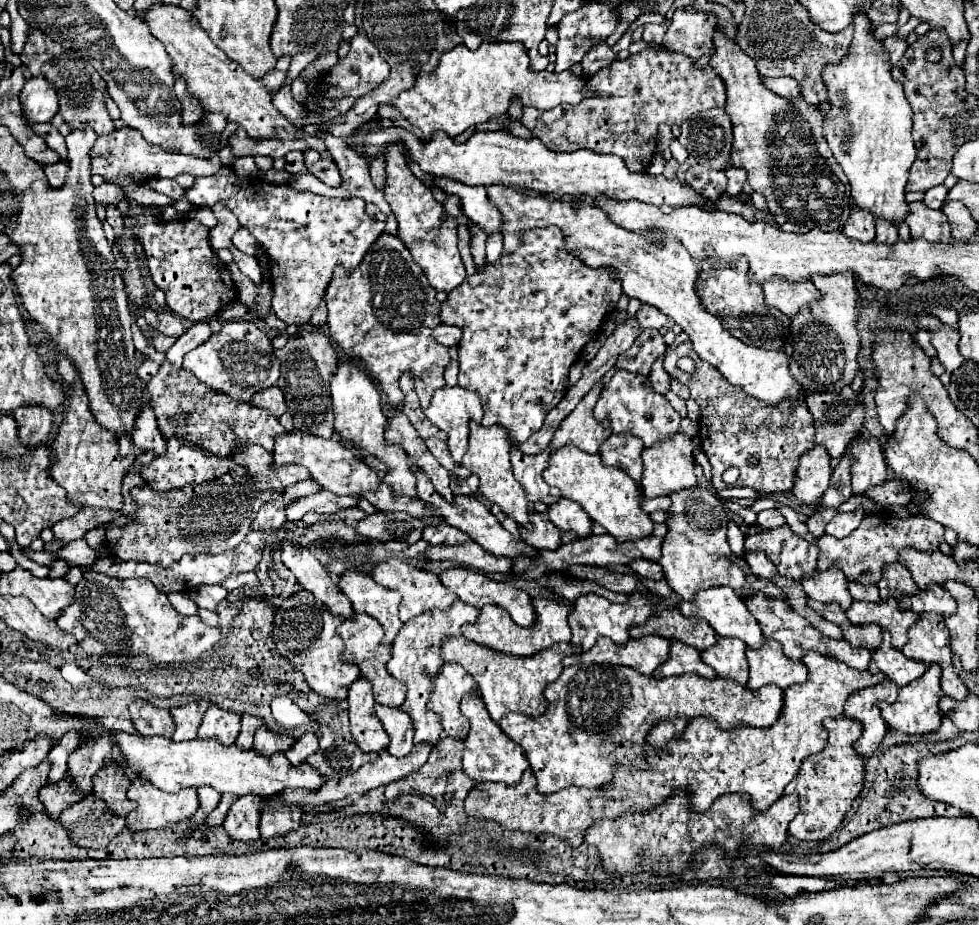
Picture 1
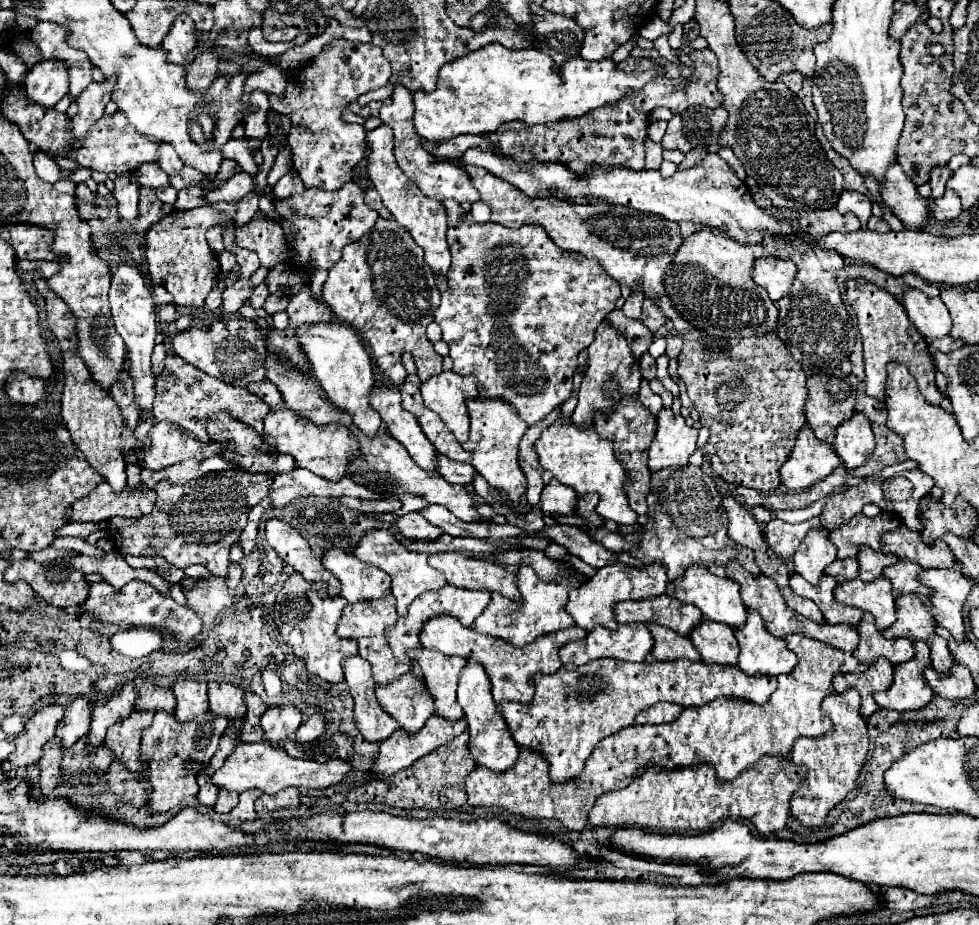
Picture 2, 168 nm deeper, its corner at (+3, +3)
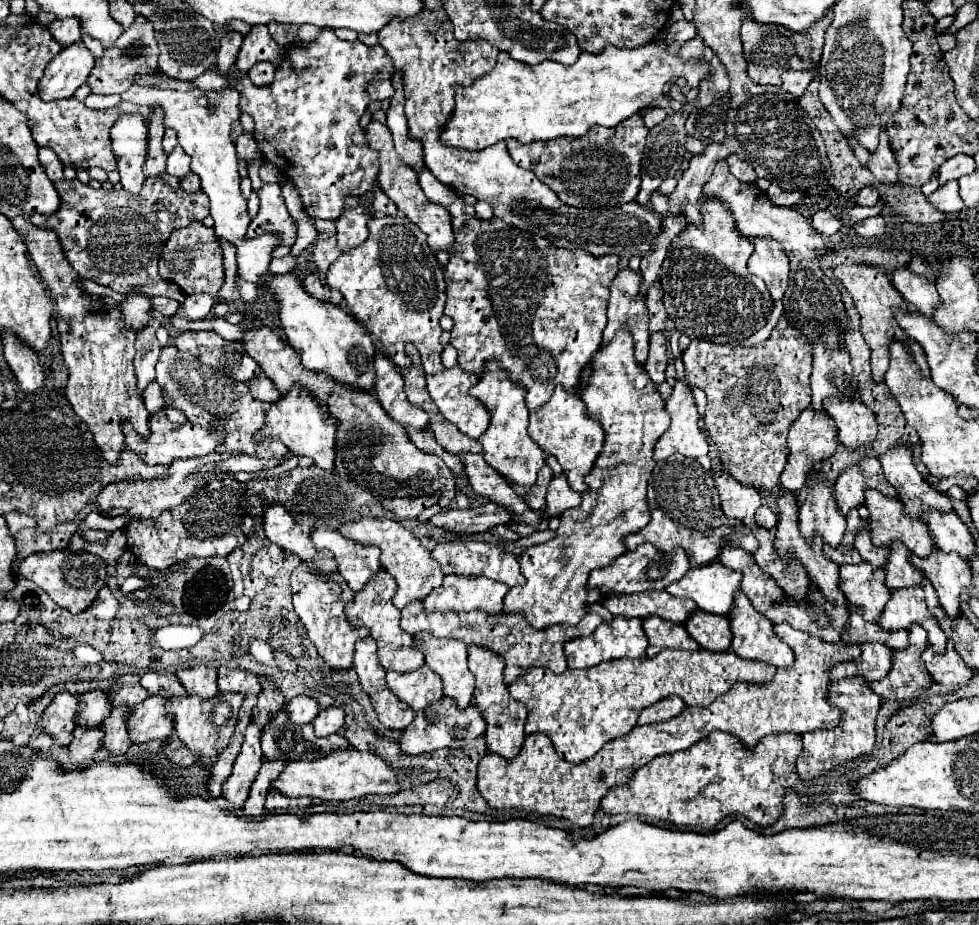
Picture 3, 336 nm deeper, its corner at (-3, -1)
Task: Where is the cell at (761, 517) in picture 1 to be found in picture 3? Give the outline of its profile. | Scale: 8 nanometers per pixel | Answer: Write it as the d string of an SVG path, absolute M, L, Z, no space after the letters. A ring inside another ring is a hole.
M760 506L756 510L756 522L758 522L758 526L764 526L764 528L772 530L776 526L776 514L774 514L774 510L768 508L768 506Z

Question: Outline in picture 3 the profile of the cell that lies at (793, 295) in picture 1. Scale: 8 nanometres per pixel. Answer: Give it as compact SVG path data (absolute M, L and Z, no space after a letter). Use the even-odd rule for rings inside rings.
M754 238L754 254L748 262L750 274L762 278L772 300L780 300L788 286L788 256L778 242L770 238Z

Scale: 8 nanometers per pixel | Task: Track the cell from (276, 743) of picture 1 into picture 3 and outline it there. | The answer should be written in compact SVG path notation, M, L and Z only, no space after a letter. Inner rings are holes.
M300 694L288 702L288 718L294 724L310 724L320 712L320 704L306 694Z

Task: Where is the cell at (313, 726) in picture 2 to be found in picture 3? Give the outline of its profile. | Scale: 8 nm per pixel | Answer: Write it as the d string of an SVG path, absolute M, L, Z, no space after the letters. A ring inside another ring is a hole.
M342 708L320 710L320 714L314 720L316 736L330 736L330 734L338 732L344 726L344 718L346 718L346 712Z

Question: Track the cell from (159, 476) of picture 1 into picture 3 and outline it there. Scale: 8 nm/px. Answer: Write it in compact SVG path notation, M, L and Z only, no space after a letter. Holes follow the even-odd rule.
M156 412L152 414L150 418L150 436L148 438L140 438L140 434L136 434L132 428L130 428L130 422L124 422L124 436L126 436L126 442L132 442L134 444L134 452L148 464L148 466L154 466L154 464L170 464L172 460L178 460L178 458L196 458L196 456L206 456L210 452L216 450L216 446L222 444L224 440L224 432L220 432L218 428L202 428L202 426L196 426L196 424L190 424L186 422L184 426L174 426L166 414Z

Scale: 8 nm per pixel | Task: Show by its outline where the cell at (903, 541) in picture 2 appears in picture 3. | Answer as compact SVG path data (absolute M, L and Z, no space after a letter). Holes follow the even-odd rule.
M868 488L864 506L870 510L870 538L874 546L888 546L892 540L900 540L922 558L934 550L926 524L920 518L904 514L900 500Z

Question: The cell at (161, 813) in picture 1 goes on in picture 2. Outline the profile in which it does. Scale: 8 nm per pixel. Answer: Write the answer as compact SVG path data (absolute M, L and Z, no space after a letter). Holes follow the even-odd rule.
M158 712L154 714L154 722L144 728L142 734L142 762L146 764L146 780L152 784L152 790L148 794L146 806L156 810L158 814L164 814L172 808L182 806L184 802L190 802L196 798L198 794L198 784L196 784L196 774L186 772L182 768L182 762L186 760L186 756L196 756L196 762L208 762L212 758L212 754L218 748L218 740L224 734L224 728L228 726L226 718L214 716L210 712L198 714L198 718L194 718L188 724L180 724L176 720L176 716L166 714L166 712Z

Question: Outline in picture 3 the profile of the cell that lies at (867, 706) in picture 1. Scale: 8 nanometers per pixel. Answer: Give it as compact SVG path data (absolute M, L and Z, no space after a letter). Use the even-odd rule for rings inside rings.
M876 642L876 644L860 646L860 650L862 650L862 654L858 660L838 662L836 666L832 666L830 678L842 680L848 676L864 676L868 682L874 682L874 680L884 678L890 672L892 650L888 646L882 646L880 642Z

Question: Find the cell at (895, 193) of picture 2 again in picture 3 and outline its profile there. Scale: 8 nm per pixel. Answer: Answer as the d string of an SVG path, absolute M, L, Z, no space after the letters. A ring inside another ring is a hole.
M882 130L880 144L878 144L876 152L870 154L870 158L868 158L868 170L870 170L870 172L876 176L876 180L880 180L882 184L888 184L888 186L900 184L900 182L898 182L898 164L896 164L896 160L894 160L892 150L890 150L886 130Z

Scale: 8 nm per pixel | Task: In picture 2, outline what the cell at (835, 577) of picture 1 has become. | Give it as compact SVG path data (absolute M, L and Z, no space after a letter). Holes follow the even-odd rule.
M812 530L798 546L794 554L794 570L808 580L818 584L824 576L824 568L836 560L836 546L828 540L828 530Z

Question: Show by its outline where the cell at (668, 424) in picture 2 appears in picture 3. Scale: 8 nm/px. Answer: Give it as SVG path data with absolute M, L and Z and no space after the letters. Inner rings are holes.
M678 376L672 394L666 400L666 412L672 416L672 424L656 442L654 460L664 460L676 452L690 458L700 458L708 454L708 440L698 426L694 396Z

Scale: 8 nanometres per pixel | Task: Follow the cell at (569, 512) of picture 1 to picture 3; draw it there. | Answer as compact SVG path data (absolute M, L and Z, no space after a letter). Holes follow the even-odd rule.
M564 474L554 476L548 484L548 496L546 496L546 510L550 516L560 516L568 508L580 506L580 494L574 492L568 486L568 480Z

